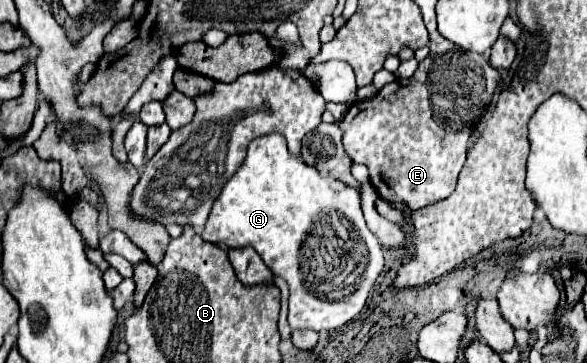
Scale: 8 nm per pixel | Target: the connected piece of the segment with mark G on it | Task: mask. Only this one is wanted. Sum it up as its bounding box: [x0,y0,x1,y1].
[202,134,384,330]

